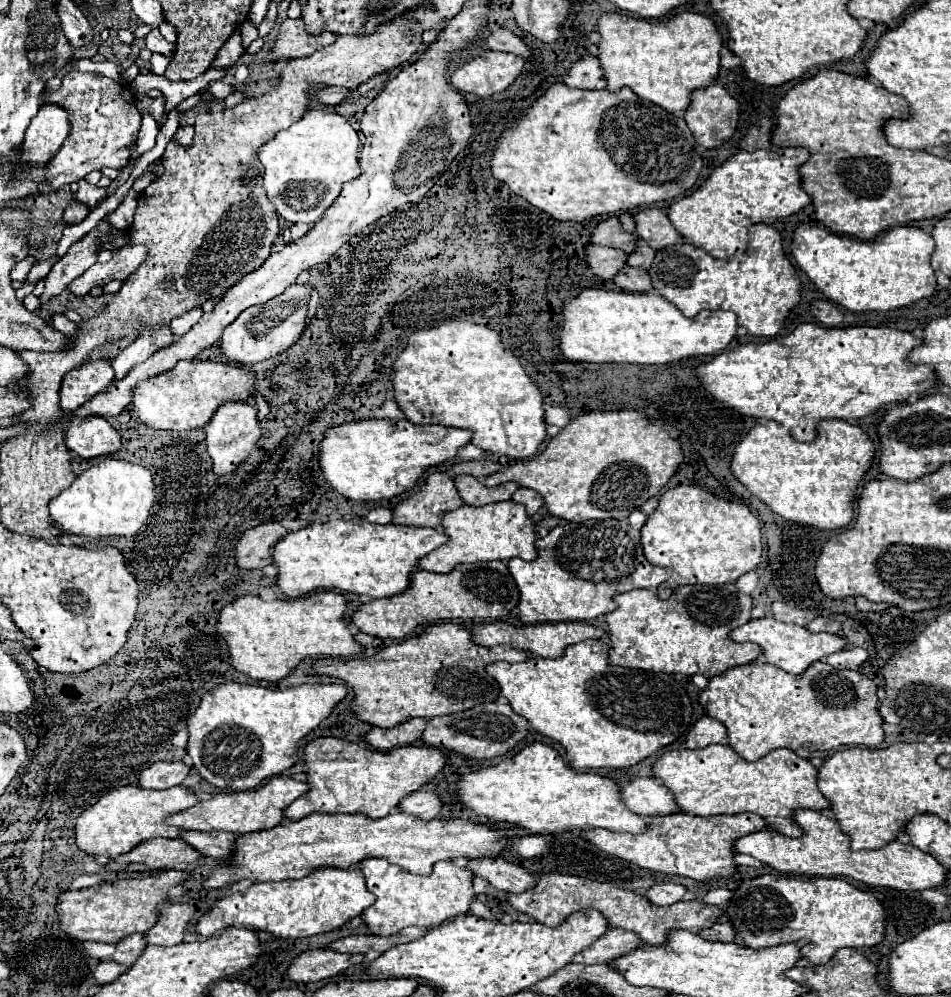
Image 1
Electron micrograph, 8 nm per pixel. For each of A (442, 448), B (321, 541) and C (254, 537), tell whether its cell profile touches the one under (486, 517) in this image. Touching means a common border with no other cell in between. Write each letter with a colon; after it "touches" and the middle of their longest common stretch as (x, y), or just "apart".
A: apart
B: touches (436, 547)
C: apart

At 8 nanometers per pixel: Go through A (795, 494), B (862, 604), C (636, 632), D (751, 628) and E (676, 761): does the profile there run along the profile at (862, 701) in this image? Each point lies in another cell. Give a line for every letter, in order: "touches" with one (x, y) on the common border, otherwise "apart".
A: apart
B: apart
C: touches (734, 667)
D: touches (787, 671)
E: touches (760, 757)

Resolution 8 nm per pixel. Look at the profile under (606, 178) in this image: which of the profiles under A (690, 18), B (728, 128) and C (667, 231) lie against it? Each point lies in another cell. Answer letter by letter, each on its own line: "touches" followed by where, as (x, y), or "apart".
A: touches (644, 99)
B: touches (691, 132)
C: touches (643, 208)

